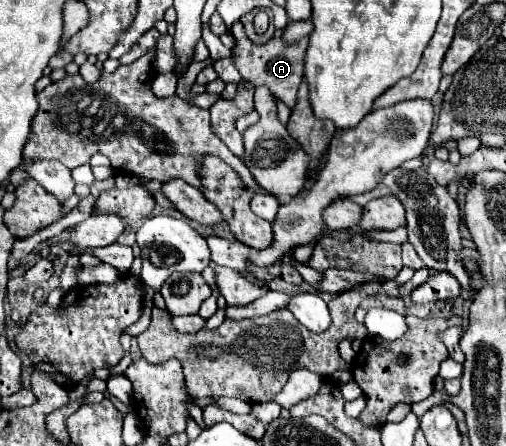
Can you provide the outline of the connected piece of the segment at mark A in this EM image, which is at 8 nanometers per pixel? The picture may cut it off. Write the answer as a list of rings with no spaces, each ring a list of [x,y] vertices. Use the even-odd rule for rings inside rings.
[[[239,22],[233,24],[233,36],[241,38],[237,42],[237,56],[233,58],[241,78],[251,80],[255,86],[267,86],[277,98],[281,98],[289,108],[293,108],[295,100],[297,100],[299,84],[303,80],[303,56],[305,56],[305,48],[307,48],[307,38],[299,38],[293,44],[285,44],[281,36],[275,36],[265,46],[253,46],[245,38],[243,26]]]

